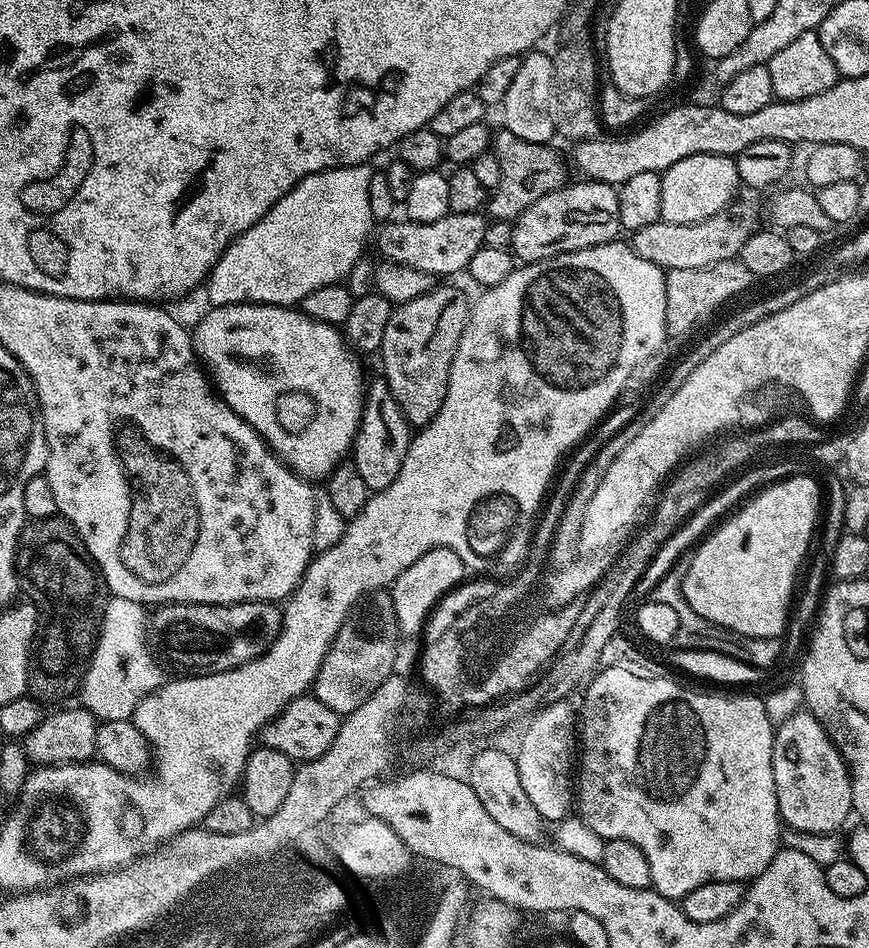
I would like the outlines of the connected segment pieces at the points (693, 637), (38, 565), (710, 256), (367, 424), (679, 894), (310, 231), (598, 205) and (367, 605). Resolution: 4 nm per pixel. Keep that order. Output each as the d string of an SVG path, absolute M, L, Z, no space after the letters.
M686 551L676 559L676 563L673 564L671 570L669 570L664 577L668 579L668 584L665 584L662 580L656 583L654 589L655 595L662 603L666 603L675 609L675 613L678 614L678 630L674 634L672 644L677 649L682 651L713 651L717 654L726 654L729 658L736 658L740 662L744 662L748 666L761 667L765 664L776 664L786 652L786 644L779 636L774 638L750 638L749 636L743 636L737 632L731 632L726 630L722 626L718 626L714 622L710 622L706 618L702 618L702 614L698 614L690 605L686 602L686 598L680 600L684 595L683 588L676 587L676 580L682 580L680 578L680 572L684 572L684 564L690 564L692 561L692 552Z
M59 514L50 518L42 518L41 520L28 520L24 529L20 531L20 542L16 545L16 574L19 583L22 585L27 599L36 608L36 612L40 616L40 627L38 629L38 647L33 651L30 657L30 675L28 677L28 692L32 699L41 702L47 700L64 700L67 696L75 697L79 693L80 686L84 682L84 675L88 672L88 664L92 661L92 650L96 643L98 629L100 626L100 617L102 615L102 599L100 600L100 588L102 592L102 577L100 569L96 567L96 561L92 559L92 555L86 550L86 546L82 542L82 538L76 532L76 527L66 519L65 516Z
M733 203L727 210L702 222L675 224L659 220L650 226L642 226L642 230L631 233L632 249L640 258L646 258L646 262L654 262L654 266L665 270L698 270L702 266L714 266L714 262L735 260L746 238L758 231L755 214L740 203Z
M382 378L369 383L364 397L364 409L360 415L360 425L352 443L351 463L355 464L362 482L366 482L369 493L381 492L398 478L402 462L406 462L406 450L410 439L410 425L402 414L390 386Z
M600 668L587 681L586 687L583 689L584 701L578 704L578 787L574 792L574 800L578 805L578 816L584 820L585 826L601 836L604 841L612 839L625 839L632 842L634 846L638 846L642 850L642 854L646 856L646 860L650 866L650 878L652 879L651 887L656 889L658 894L662 894L667 900L681 901L686 894L690 894L690 890L698 890L698 886L706 886L706 882L730 882L738 880L741 882L751 882L756 879L758 874L762 874L762 870L766 870L766 866L770 866L770 862L774 858L774 854L779 852L781 845L782 821L780 811L778 810L778 798L774 790L774 770L772 769L772 737L774 735L774 722L769 719L766 714L766 706L763 699L756 696L711 696L708 692L695 692L692 688L683 688L680 684L675 684L672 680L667 680L667 675L659 676L640 675L632 673L630 670L622 668Z
M371 163L355 164L315 172L302 178L302 182L295 184L261 220L250 226L250 230L228 243L228 249L206 277L207 303L214 308L231 304L296 306L313 290L341 283L365 255L364 243L367 240L369 243L374 232L374 221L370 214L370 178L373 171Z
M587 178L581 184L565 183L550 194L542 194L538 202L526 206L512 225L513 257L520 264L533 264L551 256L574 250L586 250L590 246L611 244L621 235L618 218L618 191L611 184L603 184Z
M381 590L368 595L349 612L316 676L314 695L330 710L347 714L358 709L388 676L396 664L396 615L391 595Z

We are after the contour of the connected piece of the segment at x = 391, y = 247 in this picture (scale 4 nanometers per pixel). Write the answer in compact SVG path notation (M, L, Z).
M449 212L447 216L438 218L438 222L414 222L407 218L396 218L385 223L381 232L379 229L375 233L374 244L376 240L376 248L384 260L412 266L414 270L422 270L434 278L452 278L455 272L463 273L470 258L474 258L474 254L478 254L478 250L484 247L488 225L489 221L480 212Z

